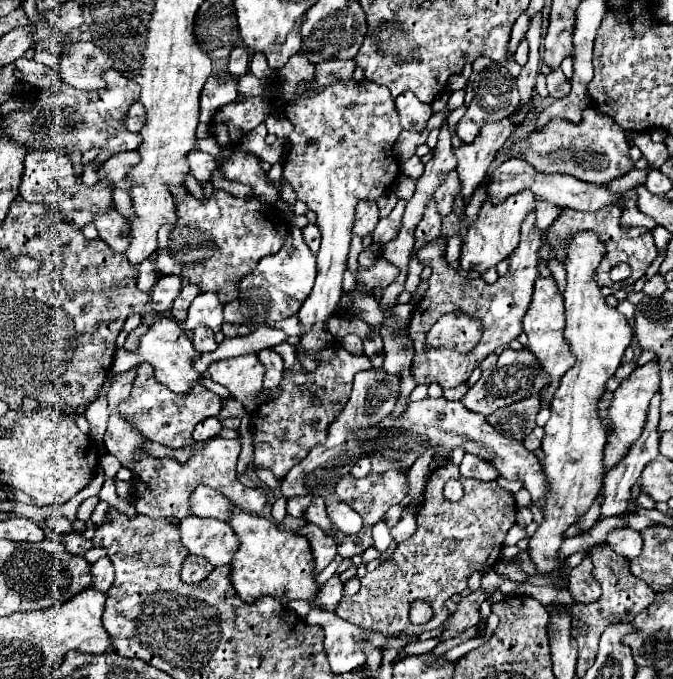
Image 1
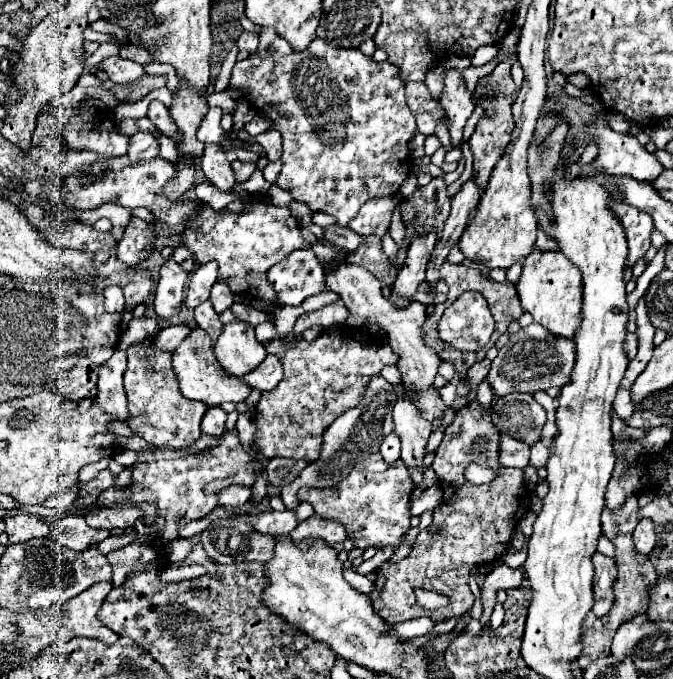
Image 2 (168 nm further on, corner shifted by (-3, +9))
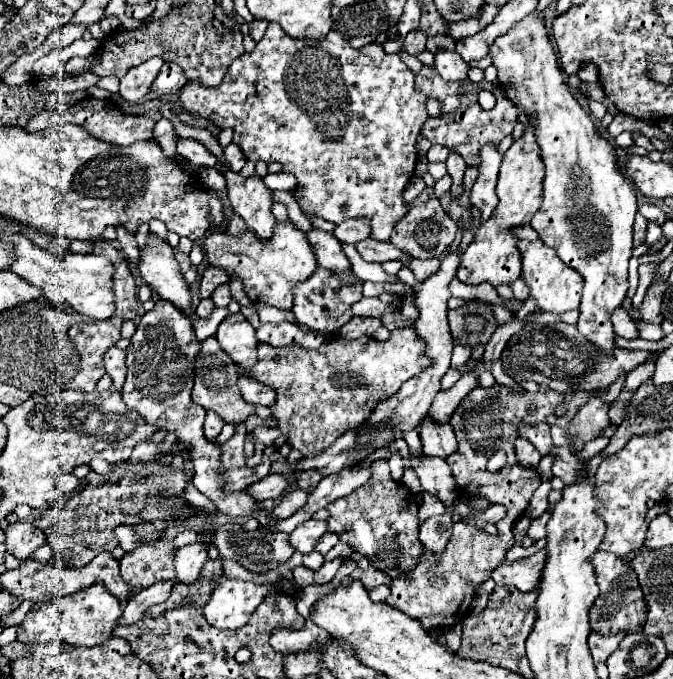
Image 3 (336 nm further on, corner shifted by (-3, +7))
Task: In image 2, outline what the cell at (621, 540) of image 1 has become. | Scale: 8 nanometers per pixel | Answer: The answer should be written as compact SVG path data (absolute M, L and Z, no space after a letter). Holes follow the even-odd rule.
M642 518L632 534L636 550L642 554L650 554L656 546L656 532L654 532L654 522L650 518Z

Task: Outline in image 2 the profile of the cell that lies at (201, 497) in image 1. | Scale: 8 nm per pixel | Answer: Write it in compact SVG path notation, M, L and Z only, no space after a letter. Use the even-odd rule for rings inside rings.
M234 484L234 486L230 486L228 490L222 490L220 494L216 494L216 498L220 500L220 504L222 504L224 508L242 506L242 504L246 504L246 502L250 500L250 496L252 496L252 488L248 488L248 486L238 486L238 484Z

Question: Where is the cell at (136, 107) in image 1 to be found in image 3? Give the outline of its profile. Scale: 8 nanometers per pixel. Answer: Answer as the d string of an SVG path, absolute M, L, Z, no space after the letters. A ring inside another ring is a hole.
M176 138L176 154L184 156L188 162L196 164L196 166L216 166L216 156L212 152L208 152L208 148L204 148L200 142L196 140L184 140L184 138Z

